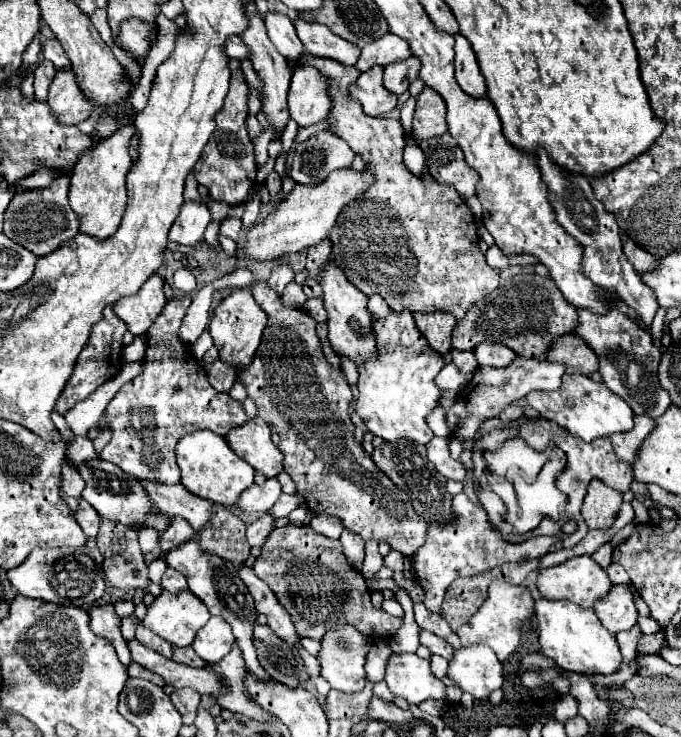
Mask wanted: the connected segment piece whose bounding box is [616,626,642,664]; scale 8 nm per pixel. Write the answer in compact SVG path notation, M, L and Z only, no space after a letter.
M634 626L632 630L626 630L626 632L618 632L616 634L616 640L618 640L618 646L620 646L620 652L622 652L622 662L624 664L630 664L634 658L636 658L636 644L638 644L638 636L640 636L640 628Z

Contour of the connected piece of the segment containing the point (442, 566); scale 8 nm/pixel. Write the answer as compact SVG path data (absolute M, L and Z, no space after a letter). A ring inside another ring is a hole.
M464 492L456 494L452 498L452 520L446 524L440 524L434 520L428 522L426 542L412 556L414 570L416 570L416 582L424 590L424 606L430 612L440 614L446 588L452 584L452 580L456 580L460 576L482 574L482 572L502 566L506 562L522 564L532 558L542 558L554 542L558 542L558 540L550 538L550 536L534 536L534 538L528 538L526 542L518 542L518 544L504 542L500 532L490 526L484 508L478 504L472 504Z

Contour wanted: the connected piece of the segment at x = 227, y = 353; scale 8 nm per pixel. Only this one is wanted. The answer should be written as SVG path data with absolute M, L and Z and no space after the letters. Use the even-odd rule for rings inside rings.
M234 290L230 296L226 296L216 306L214 316L210 318L210 326L208 326L208 332L214 340L214 346L220 352L220 360L232 368L248 368L254 358L254 352L260 344L266 320L268 318L266 318L264 310L256 304L250 290Z

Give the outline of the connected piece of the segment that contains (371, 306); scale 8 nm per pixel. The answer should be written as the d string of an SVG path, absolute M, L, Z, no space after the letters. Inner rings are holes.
M370 296L368 298L368 310L376 316L376 318L386 318L388 316L388 304L382 296Z

